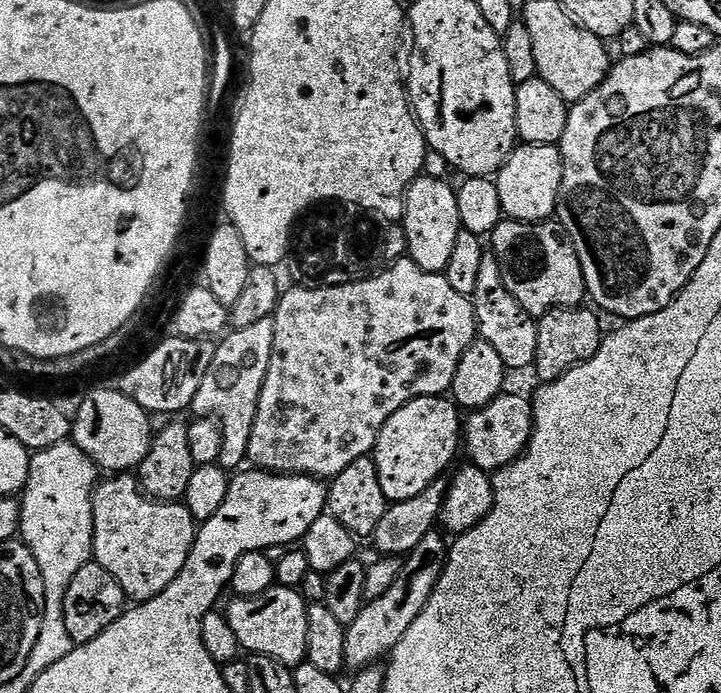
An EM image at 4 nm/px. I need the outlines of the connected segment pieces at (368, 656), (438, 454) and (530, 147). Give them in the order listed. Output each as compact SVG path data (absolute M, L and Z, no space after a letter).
M436 530L426 534L426 538L422 538L422 542L418 542L418 546L414 546L414 550L403 557L401 572L387 585L386 594L382 594L382 598L367 601L354 622L345 627L344 666L349 673L361 672L364 668L383 661L395 650L398 642L402 642L406 630L414 626L414 618L418 618L418 614L422 614L430 602L447 562L450 544L443 538L445 539Z
M447 395L443 396L419 396L402 406L382 426L380 436L376 439L374 459L378 478L382 482L382 490L389 502L414 498L422 493L432 482L443 477L453 467L452 459L462 448L462 412L459 407Z
M521 143L513 148L508 161L494 177L505 217L527 224L551 221L556 216L556 204L560 200L563 169L564 163L557 145Z

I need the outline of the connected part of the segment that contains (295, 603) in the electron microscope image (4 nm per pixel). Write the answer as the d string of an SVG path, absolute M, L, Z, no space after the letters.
M273 586L257 596L232 598L226 615L245 653L269 656L280 664L295 666L308 659L308 606L309 601L297 589Z

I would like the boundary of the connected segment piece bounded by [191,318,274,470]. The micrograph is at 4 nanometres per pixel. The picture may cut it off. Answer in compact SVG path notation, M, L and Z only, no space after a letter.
M274 319L259 320L245 328L237 327L235 331L229 331L216 344L214 362L210 362L210 370L206 370L206 378L202 378L202 386L198 386L198 394L191 406L193 413L220 423L222 454L219 465L225 470L239 469L243 465L240 463L248 460L250 434L258 414L258 398L274 350Z

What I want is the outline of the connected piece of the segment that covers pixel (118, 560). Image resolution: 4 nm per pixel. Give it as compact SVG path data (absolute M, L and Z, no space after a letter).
M112 474L108 481L97 483L92 496L94 506L95 563L114 574L125 597L132 602L153 600L186 566L198 521L183 502L165 502L149 498L139 479L132 474Z

